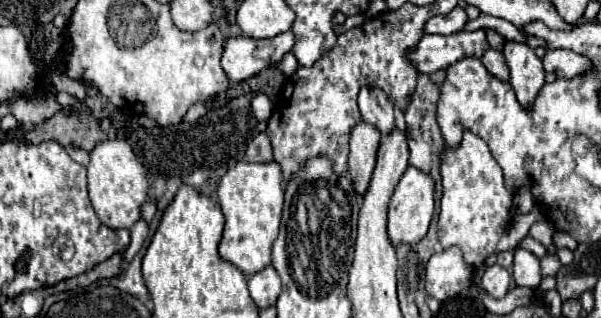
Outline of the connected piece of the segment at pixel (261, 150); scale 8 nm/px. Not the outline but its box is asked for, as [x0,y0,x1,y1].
[246,133,272,163]

